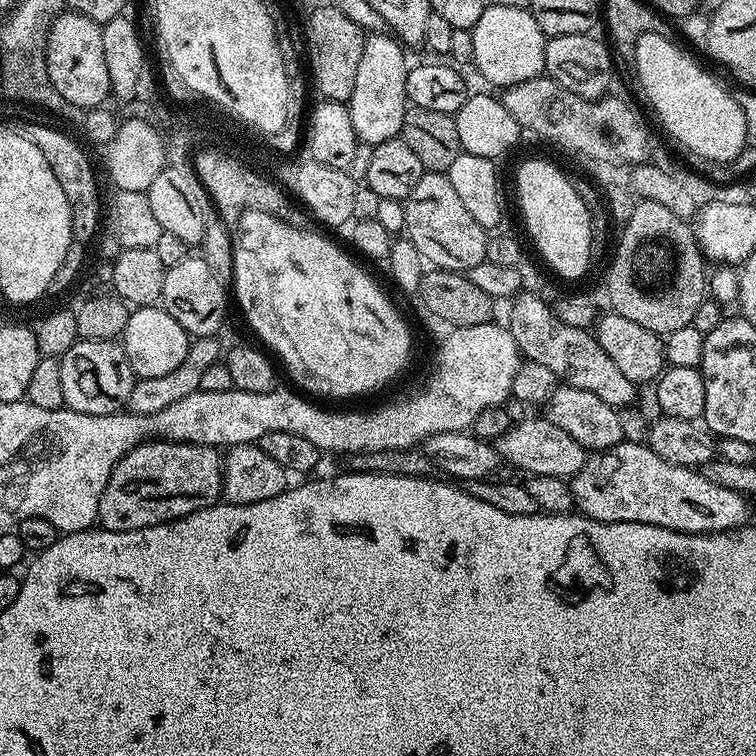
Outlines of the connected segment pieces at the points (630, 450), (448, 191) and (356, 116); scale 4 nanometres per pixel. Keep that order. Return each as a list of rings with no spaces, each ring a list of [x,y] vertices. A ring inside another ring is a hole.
[[[621,442],[589,455],[580,473],[571,477],[570,485],[575,507],[592,520],[607,524],[642,522],[675,532],[706,534],[749,523],[749,497],[710,482],[703,471],[674,466],[666,458],[658,458],[647,443]]]
[[[427,171],[405,200],[404,208],[406,236],[429,265],[441,271],[468,272],[485,260],[487,231],[467,213],[445,173]]]
[[[372,34],[365,39],[362,58],[358,61],[358,78],[354,94],[346,101],[350,122],[354,122],[357,141],[373,146],[397,139],[404,130],[404,116],[409,110],[406,78],[410,60],[404,57],[405,45],[392,34]]]

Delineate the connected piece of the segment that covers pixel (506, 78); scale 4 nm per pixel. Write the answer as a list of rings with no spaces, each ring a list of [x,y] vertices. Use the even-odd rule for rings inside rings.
[[[489,3],[482,10],[482,18],[478,18],[471,30],[474,38],[472,64],[480,71],[481,78],[498,90],[518,86],[544,72],[546,37],[528,8],[494,6]]]

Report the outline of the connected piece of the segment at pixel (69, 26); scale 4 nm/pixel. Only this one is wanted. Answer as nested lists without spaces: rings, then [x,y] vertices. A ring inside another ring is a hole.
[[[71,10],[61,12],[48,31],[48,49],[44,57],[48,59],[50,82],[54,82],[54,90],[58,90],[66,102],[89,110],[101,107],[104,99],[109,99],[112,87],[110,70],[106,70],[106,54],[102,50],[101,25]]]

